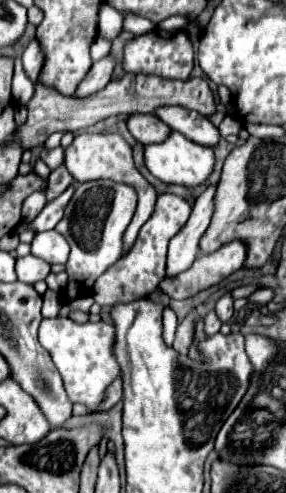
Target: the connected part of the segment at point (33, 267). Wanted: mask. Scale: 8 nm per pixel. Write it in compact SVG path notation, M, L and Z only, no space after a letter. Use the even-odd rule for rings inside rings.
M28 254L28 256L22 256L16 260L16 274L18 274L20 282L36 284L38 280L44 280L50 274L50 264Z

